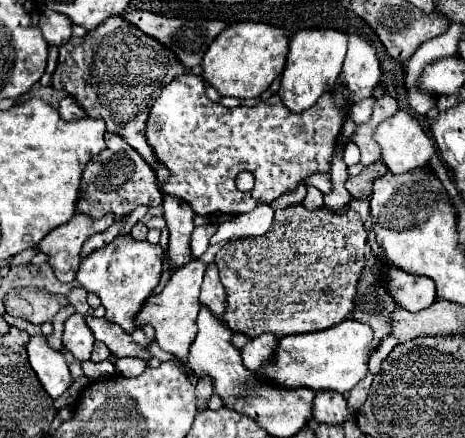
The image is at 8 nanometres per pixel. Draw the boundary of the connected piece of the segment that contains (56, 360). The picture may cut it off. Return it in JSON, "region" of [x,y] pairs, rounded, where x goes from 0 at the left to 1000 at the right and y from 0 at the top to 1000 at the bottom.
{"region":[[[71,767],[62,776],[58,808],[62,808],[62,831],[75,845],[97,895],[114,913],[123,913],[153,877],[153,854],[148,854],[135,808],[123,799],[110,799],[92,767],[88,772]]]}

